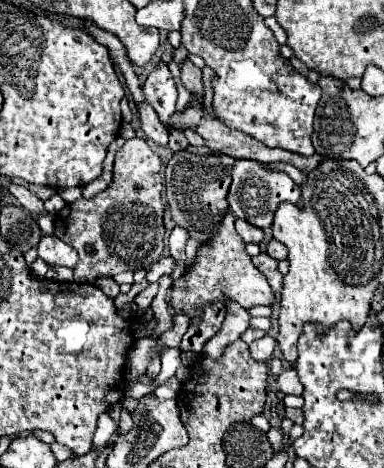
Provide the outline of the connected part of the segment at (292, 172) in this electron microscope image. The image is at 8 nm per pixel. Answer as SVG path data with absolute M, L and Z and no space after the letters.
M272 163L270 167L272 167L272 169L278 169L278 171L284 171L284 173L288 173L296 185L302 185L302 183L306 183L306 175L304 175L302 171L298 171L296 167L288 165L288 163Z

